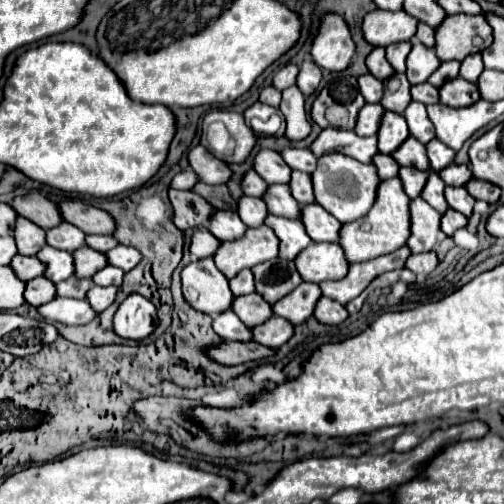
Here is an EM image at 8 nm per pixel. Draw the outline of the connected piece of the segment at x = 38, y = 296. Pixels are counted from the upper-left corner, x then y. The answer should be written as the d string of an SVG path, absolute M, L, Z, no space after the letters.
M39 276L33 278L25 284L25 292L23 298L29 306L41 306L45 302L49 302L51 298L55 298L55 290L53 290L53 282L49 282L47 278Z

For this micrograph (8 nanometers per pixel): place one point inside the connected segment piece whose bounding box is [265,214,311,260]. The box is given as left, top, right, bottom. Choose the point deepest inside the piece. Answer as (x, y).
(292, 239)

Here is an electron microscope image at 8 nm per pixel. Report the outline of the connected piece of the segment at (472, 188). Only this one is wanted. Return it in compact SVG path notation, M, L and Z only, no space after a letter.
M471 178L465 188L469 190L469 194L475 198L475 200L485 200L489 204L495 204L501 196L501 188L497 188L495 184L491 182L485 182L485 180L477 180L477 178Z

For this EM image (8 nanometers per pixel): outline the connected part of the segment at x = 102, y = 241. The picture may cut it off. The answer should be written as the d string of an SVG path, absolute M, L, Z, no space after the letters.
M85 236L85 246L97 250L97 252L107 252L111 250L115 244L117 246L117 240L113 236Z

